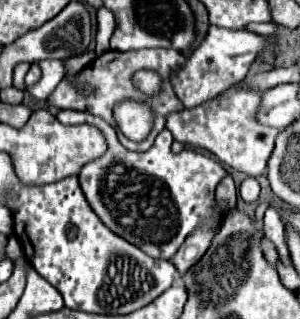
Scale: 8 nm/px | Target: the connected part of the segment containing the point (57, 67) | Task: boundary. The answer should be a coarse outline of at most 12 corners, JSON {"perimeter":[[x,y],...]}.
{"perimeter":[[60,59],[38,63],[42,79],[30,89],[36,99],[46,99],[66,75]]}

